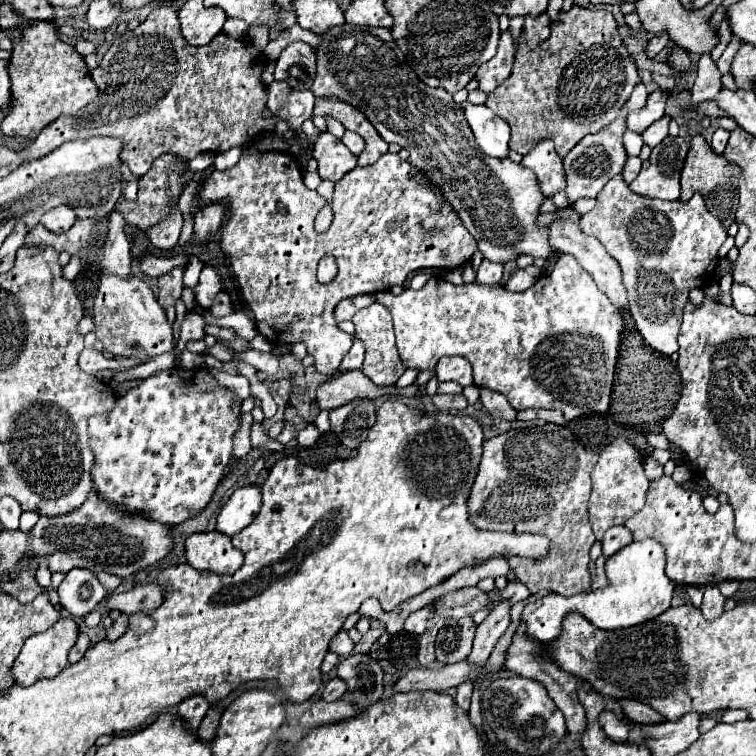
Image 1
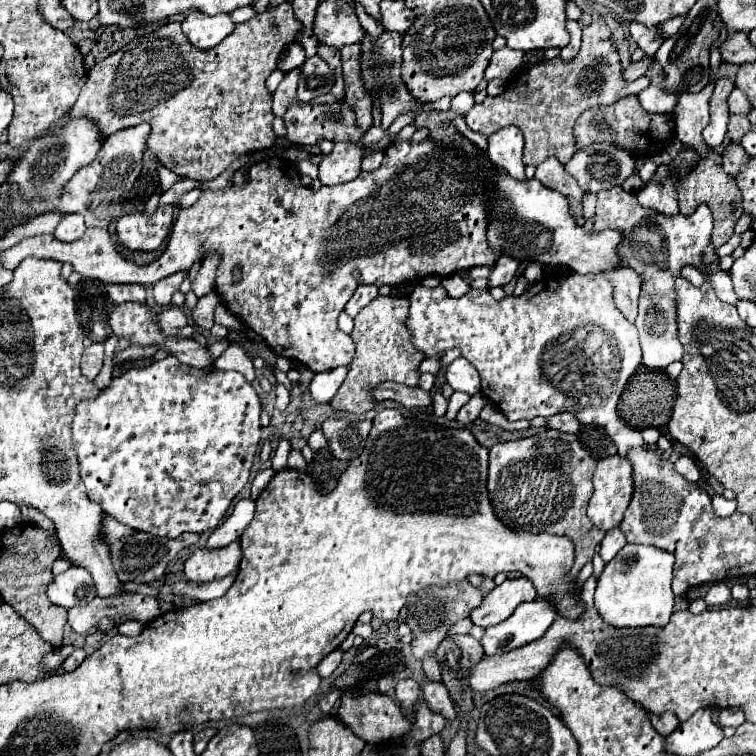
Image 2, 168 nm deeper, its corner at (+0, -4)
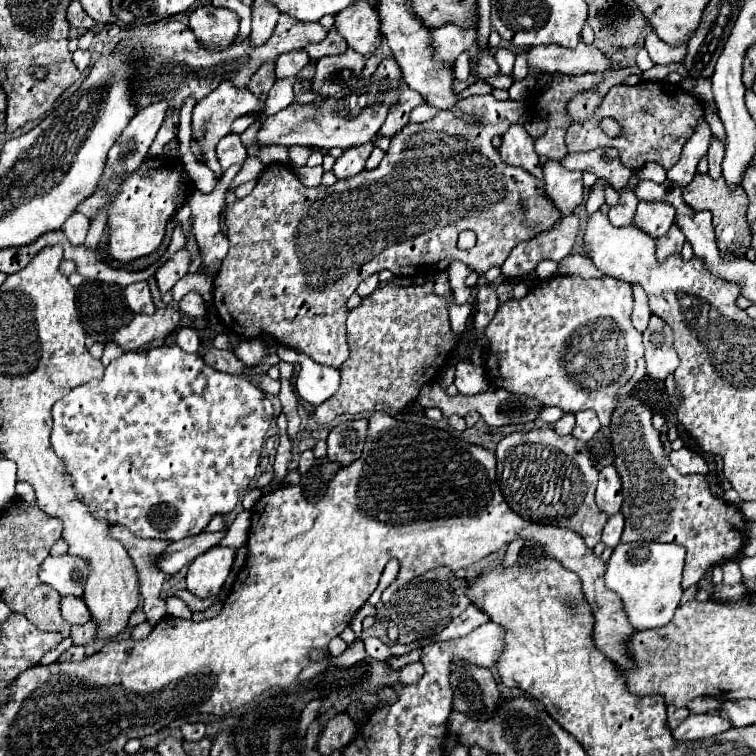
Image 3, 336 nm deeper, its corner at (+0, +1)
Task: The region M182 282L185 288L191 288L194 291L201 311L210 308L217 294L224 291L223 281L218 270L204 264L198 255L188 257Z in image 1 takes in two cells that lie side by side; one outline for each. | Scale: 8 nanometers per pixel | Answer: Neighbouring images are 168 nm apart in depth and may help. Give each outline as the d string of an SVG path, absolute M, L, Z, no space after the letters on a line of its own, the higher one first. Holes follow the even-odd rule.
M193 255L188 257L188 264L184 267L183 273L183 286L185 288L191 288L191 290L195 291L198 289L199 277L202 274L203 268L206 266L201 261L198 255Z
M206 265L200 274L198 289L194 291L196 302L199 303L199 310L210 308L217 294L224 291L223 287L218 270L213 266Z

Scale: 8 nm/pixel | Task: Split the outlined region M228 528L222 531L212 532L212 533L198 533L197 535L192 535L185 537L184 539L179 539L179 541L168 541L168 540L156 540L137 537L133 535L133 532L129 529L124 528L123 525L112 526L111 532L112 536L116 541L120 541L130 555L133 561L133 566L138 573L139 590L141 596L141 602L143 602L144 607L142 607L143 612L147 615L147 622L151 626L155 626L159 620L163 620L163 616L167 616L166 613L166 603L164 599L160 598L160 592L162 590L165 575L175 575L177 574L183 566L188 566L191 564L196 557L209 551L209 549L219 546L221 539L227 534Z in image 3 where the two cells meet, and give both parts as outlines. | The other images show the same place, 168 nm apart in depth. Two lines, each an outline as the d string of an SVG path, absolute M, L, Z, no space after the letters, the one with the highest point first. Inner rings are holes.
M123 525L112 526L112 536L120 541L130 555L138 573L139 590L143 612L147 622L155 626L163 616L167 616L166 603L160 598L165 572L159 568L159 558L172 541L137 537Z
M228 528L218 531L218 533L202 532L171 542L159 558L160 570L169 575L177 574L183 566L191 564L196 557L215 548L215 546L219 546L227 531Z

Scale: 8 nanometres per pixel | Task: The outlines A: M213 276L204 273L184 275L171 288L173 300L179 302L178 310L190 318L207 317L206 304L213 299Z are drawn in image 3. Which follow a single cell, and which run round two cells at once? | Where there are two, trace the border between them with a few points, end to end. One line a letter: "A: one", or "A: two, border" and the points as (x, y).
A: two, border (180, 302), (186, 294), (193, 291), (197, 292), (206, 303)

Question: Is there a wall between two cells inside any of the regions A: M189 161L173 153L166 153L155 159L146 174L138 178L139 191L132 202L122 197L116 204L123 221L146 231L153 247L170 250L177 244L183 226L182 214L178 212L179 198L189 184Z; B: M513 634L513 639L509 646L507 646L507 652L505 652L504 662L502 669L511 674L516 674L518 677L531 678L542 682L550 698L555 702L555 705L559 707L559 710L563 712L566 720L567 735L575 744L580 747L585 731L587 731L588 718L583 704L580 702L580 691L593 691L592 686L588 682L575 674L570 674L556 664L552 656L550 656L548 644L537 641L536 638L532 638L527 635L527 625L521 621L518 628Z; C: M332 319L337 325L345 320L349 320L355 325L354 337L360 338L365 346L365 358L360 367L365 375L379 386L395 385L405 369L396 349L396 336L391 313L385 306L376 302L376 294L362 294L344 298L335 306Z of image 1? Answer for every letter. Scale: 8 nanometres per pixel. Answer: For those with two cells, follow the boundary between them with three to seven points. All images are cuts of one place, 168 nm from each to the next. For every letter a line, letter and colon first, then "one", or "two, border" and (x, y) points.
A: two, border (177, 212), (165, 216), (146, 231)
B: one
C: two, border (375, 300), (373, 303), (361, 308), (350, 320)

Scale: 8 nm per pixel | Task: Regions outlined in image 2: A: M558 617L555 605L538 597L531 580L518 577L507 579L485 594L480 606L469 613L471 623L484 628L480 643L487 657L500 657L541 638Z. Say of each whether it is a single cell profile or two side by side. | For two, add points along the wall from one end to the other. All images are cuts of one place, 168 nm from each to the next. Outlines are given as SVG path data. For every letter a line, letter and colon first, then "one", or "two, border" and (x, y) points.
A: two, border (538, 597), (522, 602), (507, 617), (484, 628)

